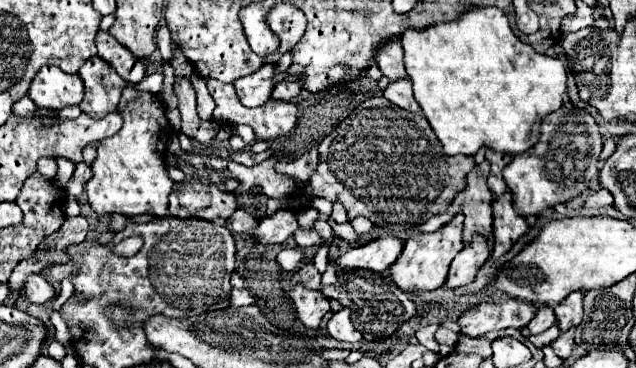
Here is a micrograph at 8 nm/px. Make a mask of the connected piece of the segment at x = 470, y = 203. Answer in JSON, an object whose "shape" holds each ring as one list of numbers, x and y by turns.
{"shape":[[484,160,478,164,466,178,466,190,462,190,444,216,434,216,426,224,418,226,420,232,434,232,444,226,456,212,464,212,464,242,470,242,472,236,484,234,492,240,492,192,486,186,486,176,490,172,490,162]]}

